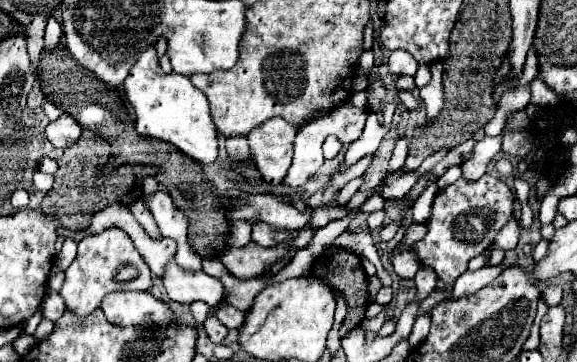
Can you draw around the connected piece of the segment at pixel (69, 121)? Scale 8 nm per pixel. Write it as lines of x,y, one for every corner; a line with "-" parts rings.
63,114
59,120
55,120
47,126
45,136
55,148
69,148
79,140
81,132
83,132
83,128
75,122
75,118
71,118
69,114

